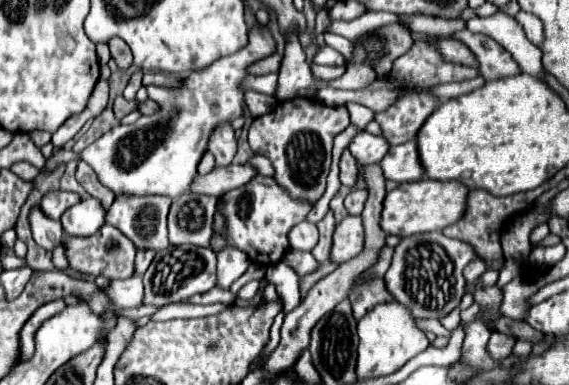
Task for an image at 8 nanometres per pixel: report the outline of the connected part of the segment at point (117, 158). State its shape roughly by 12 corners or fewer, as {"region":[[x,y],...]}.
{"region":[[248,45],[148,87],[158,113],[118,125],[82,155],[116,195],[178,197],[212,131],[244,113],[246,67],[272,55]]}

